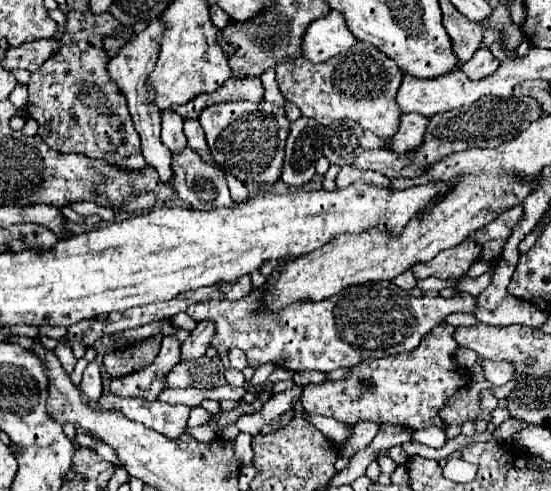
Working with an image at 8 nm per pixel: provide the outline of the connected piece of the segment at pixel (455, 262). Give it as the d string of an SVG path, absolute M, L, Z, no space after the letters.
M463 240L459 246L451 250L439 252L435 260L429 260L427 264L417 264L411 268L417 278L427 278L427 276L437 276L441 280L457 280L465 276L465 272L479 260L481 256L481 246L471 240Z

